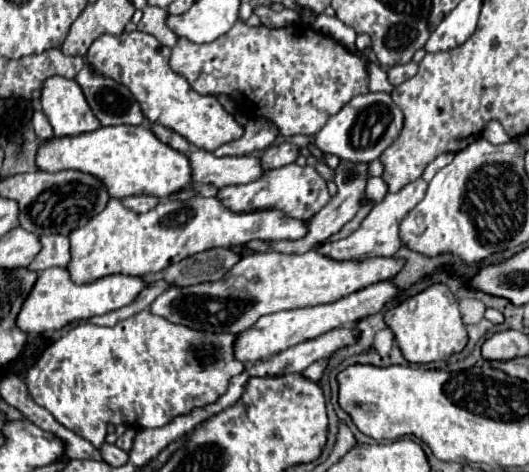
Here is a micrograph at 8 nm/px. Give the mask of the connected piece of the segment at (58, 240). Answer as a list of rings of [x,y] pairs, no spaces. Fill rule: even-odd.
[[[43,235],[41,241],[41,253],[31,261],[27,269],[43,271],[49,267],[67,267],[69,263],[69,239],[65,235]]]

